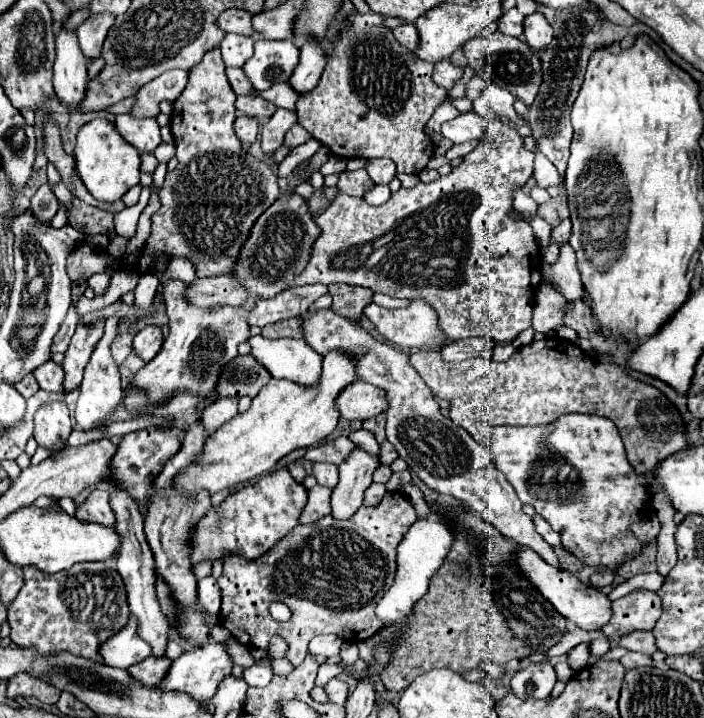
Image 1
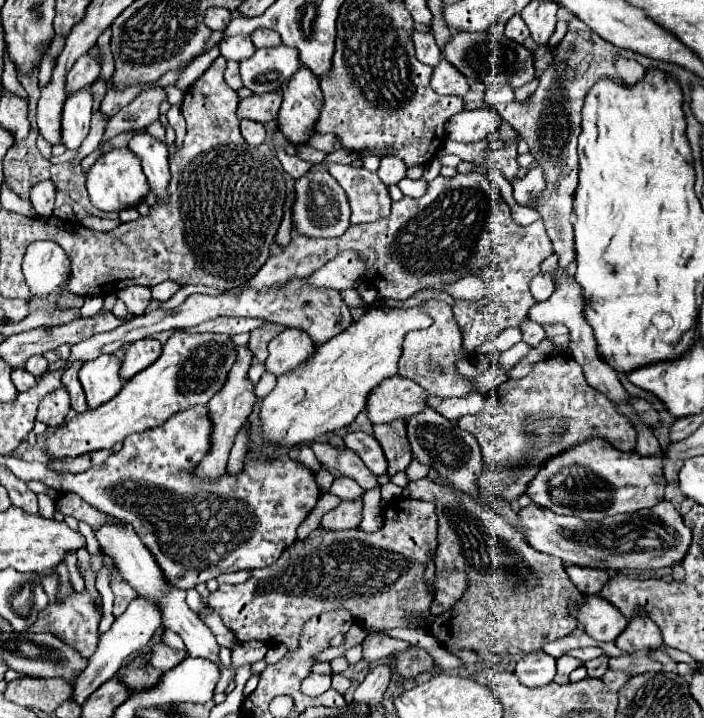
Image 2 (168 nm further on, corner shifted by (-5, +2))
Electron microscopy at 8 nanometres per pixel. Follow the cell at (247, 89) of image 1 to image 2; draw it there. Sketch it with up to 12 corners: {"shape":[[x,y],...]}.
{"shape":[[228,61],[224,79],[234,91],[242,87],[238,63]]}

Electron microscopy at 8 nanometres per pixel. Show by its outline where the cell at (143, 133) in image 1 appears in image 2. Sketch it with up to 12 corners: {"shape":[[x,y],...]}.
{"shape":[[136,133],[128,149],[140,159],[158,203],[168,203],[168,149]]}

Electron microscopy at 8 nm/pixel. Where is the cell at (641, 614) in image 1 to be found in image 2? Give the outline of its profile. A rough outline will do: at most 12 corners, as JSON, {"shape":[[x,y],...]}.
{"shape":[[636,615],[616,647],[626,653],[654,651],[664,641],[646,615]]}

